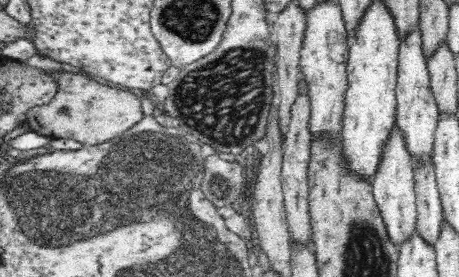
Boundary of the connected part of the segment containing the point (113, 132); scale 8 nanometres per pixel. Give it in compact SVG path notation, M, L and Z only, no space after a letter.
M42 70L55 79L56 96L47 105L30 111L27 124L31 130L54 138L72 138L85 146L109 142L135 126L143 117L140 98L121 87L106 84L92 76L67 70Z

